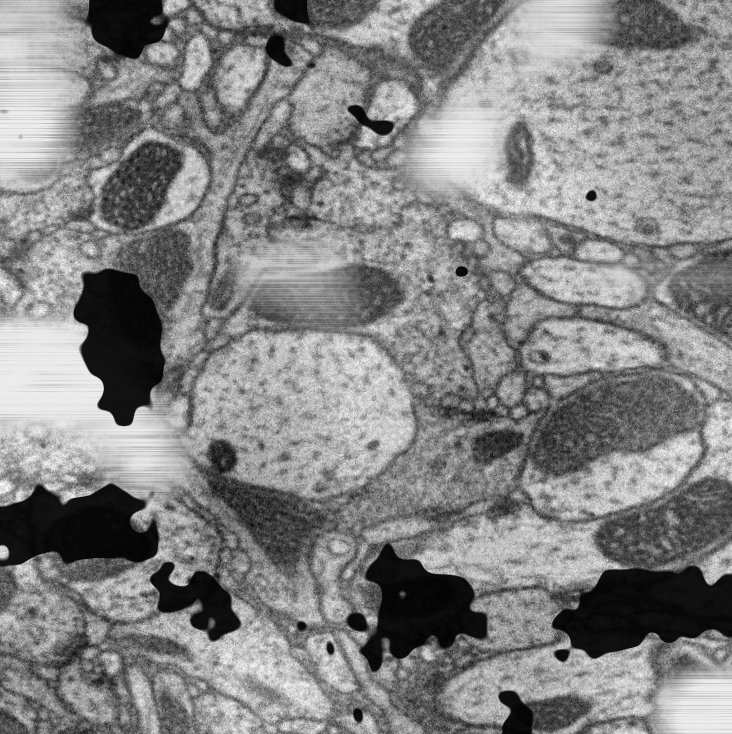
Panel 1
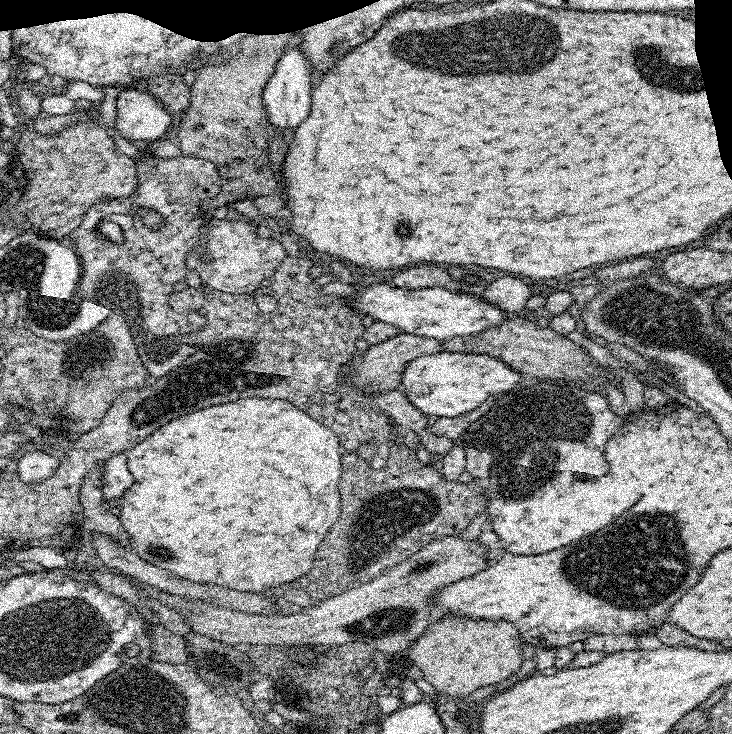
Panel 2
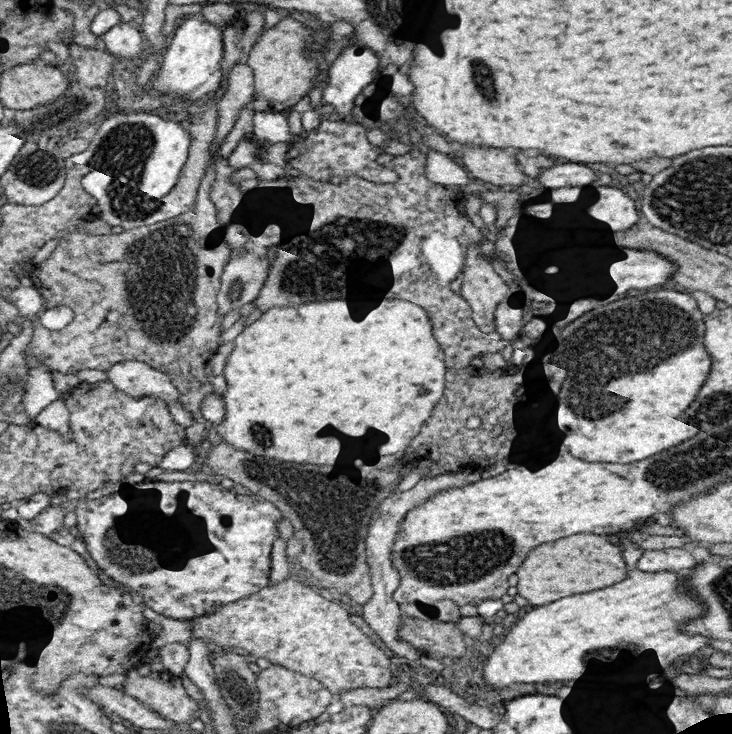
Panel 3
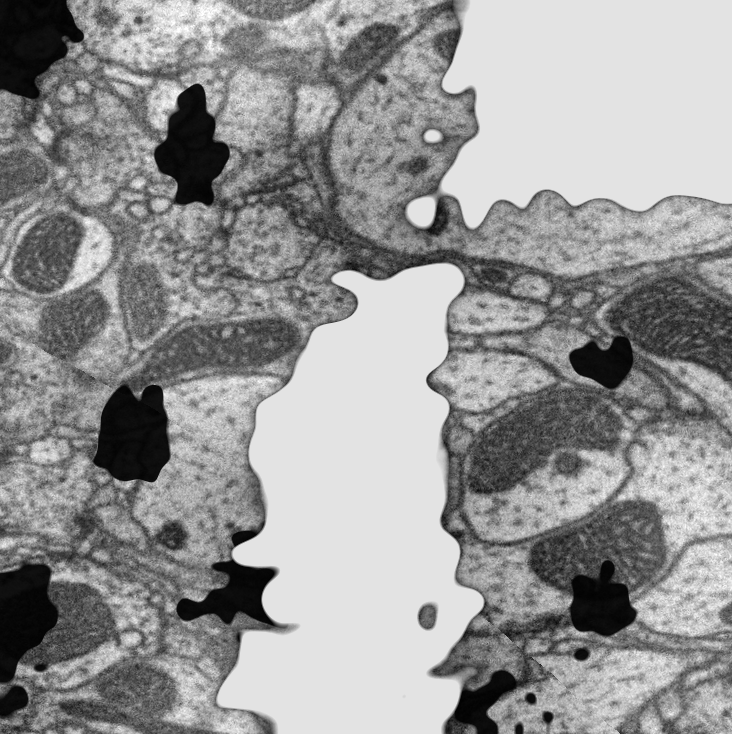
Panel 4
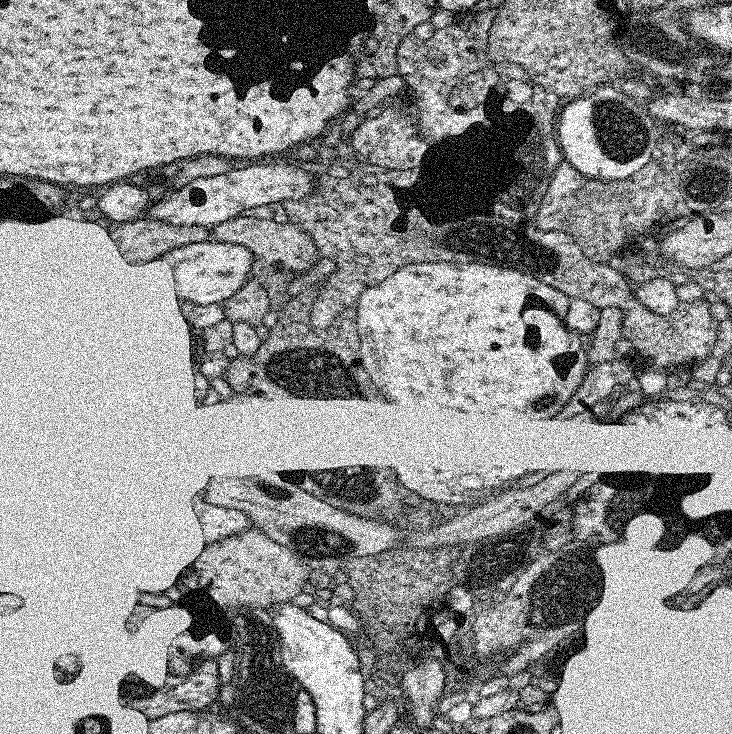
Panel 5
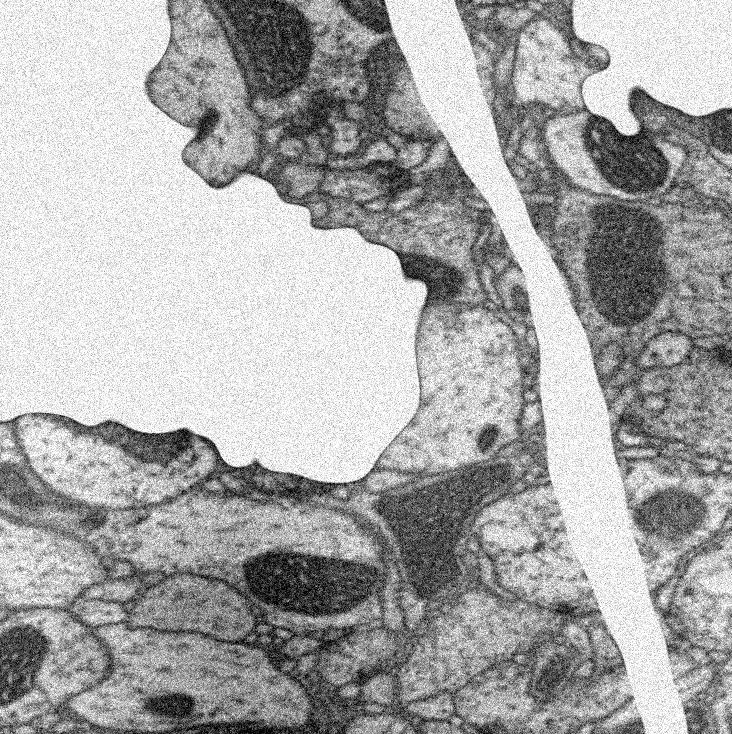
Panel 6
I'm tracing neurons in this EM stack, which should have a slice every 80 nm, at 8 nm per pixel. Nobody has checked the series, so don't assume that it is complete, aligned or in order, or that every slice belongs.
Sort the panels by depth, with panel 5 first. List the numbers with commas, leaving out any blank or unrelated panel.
5, 2, 4, 1, 3, 6

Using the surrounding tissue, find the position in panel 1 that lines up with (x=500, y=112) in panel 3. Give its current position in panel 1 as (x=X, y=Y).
(x=531, y=177)

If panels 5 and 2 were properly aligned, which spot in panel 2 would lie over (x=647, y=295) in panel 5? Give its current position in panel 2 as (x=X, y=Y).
(x=43, y=469)

